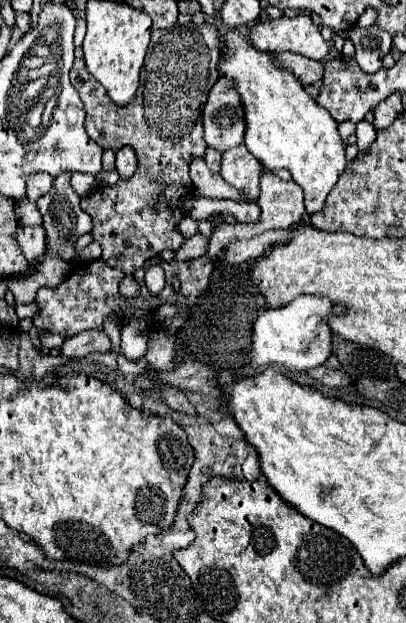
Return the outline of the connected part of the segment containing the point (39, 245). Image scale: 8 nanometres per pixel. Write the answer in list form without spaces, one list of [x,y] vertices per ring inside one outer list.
[[[20,226],[16,240],[28,260],[38,260],[46,254],[46,232],[42,226]]]

